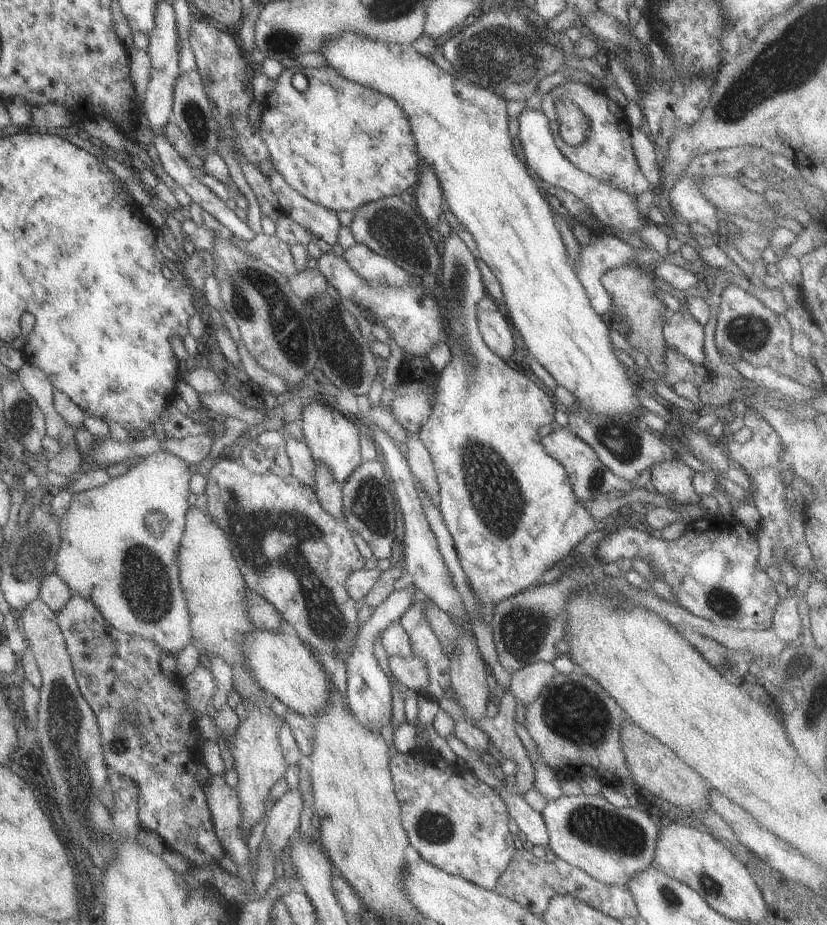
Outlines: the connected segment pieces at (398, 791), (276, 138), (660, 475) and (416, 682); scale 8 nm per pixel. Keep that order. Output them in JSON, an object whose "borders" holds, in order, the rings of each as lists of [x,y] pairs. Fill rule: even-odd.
{"borders":[[[[397,753],[388,758],[388,763],[393,792],[400,810],[398,817],[401,828],[407,835],[408,844],[431,866],[481,888],[492,890],[514,851],[513,838],[507,830],[509,816],[504,802],[491,787],[464,768],[462,763],[441,768],[439,765],[426,765],[421,757],[411,753]]],[[[301,65],[283,68],[274,81],[273,90],[262,104],[258,129],[273,168],[295,192],[323,208],[354,213],[365,203],[386,196],[399,196],[402,190],[416,184],[418,156],[415,154],[407,116],[394,100],[369,88],[357,86],[353,81],[349,82],[329,66],[318,69]],[[296,72],[301,72],[307,80],[307,88],[302,92],[293,89],[290,83],[291,76]]],[[[669,458],[653,463],[646,471],[644,479],[649,480],[650,486],[659,494],[675,500],[677,505],[698,504],[700,496],[691,487],[693,474],[695,471],[683,461]]],[[[389,655],[387,658],[389,670],[399,685],[415,693],[420,693],[426,688],[428,672],[424,660],[413,655],[408,657]]]]}

